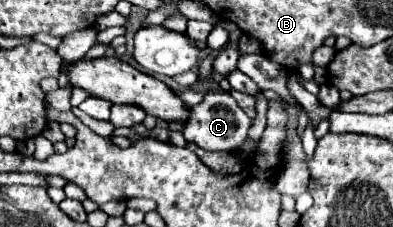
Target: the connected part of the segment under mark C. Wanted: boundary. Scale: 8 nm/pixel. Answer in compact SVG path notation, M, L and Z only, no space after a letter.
M208 92L204 102L190 108L192 116L182 130L186 142L194 142L198 148L210 152L234 152L246 140L246 132L250 128L250 118L236 104L236 100L226 92Z

